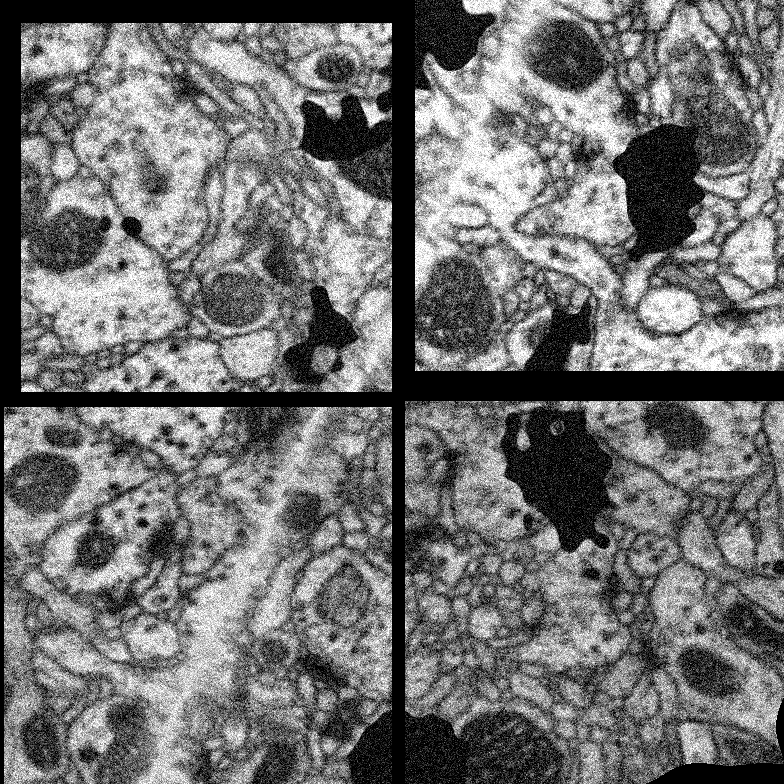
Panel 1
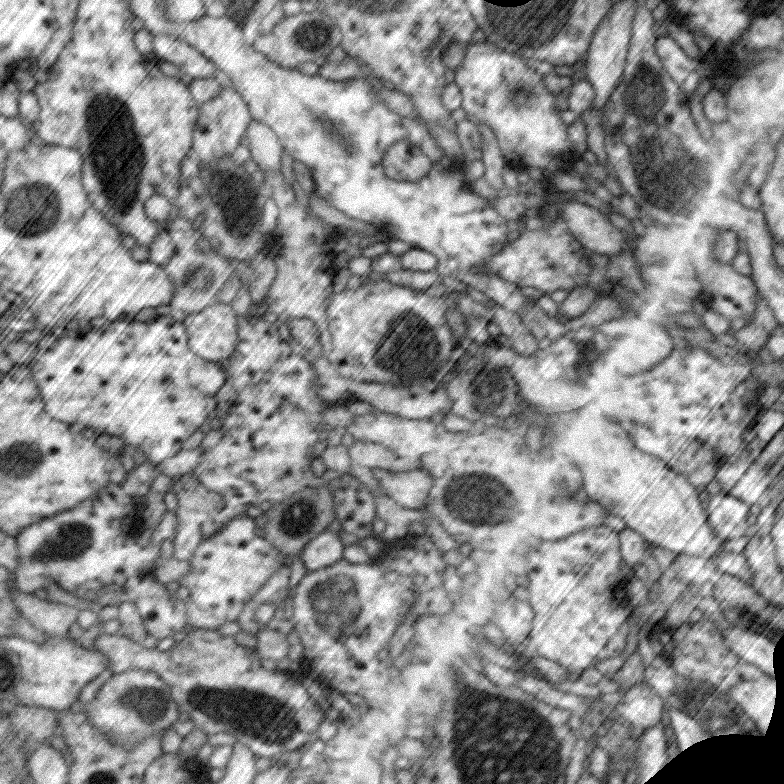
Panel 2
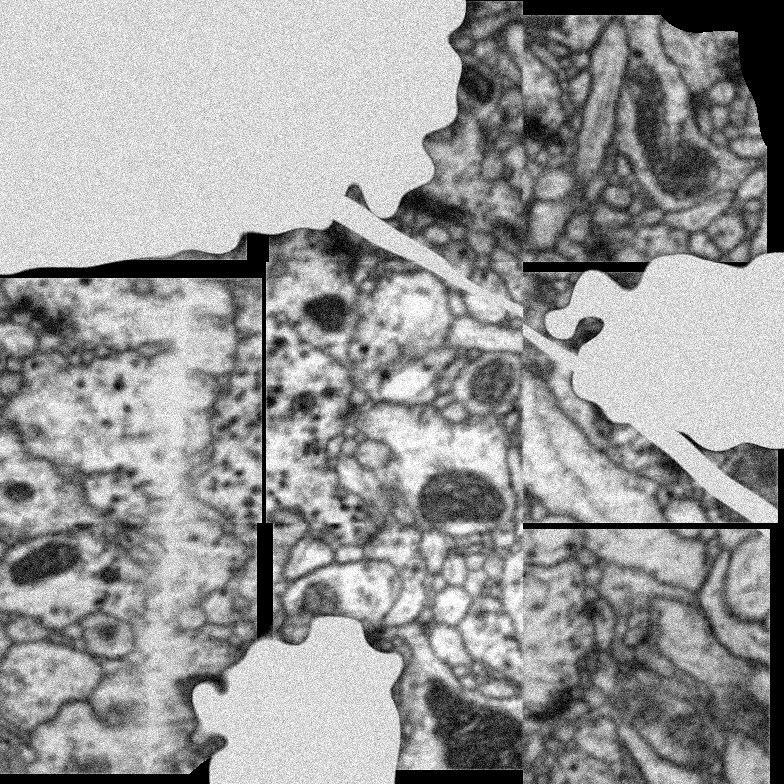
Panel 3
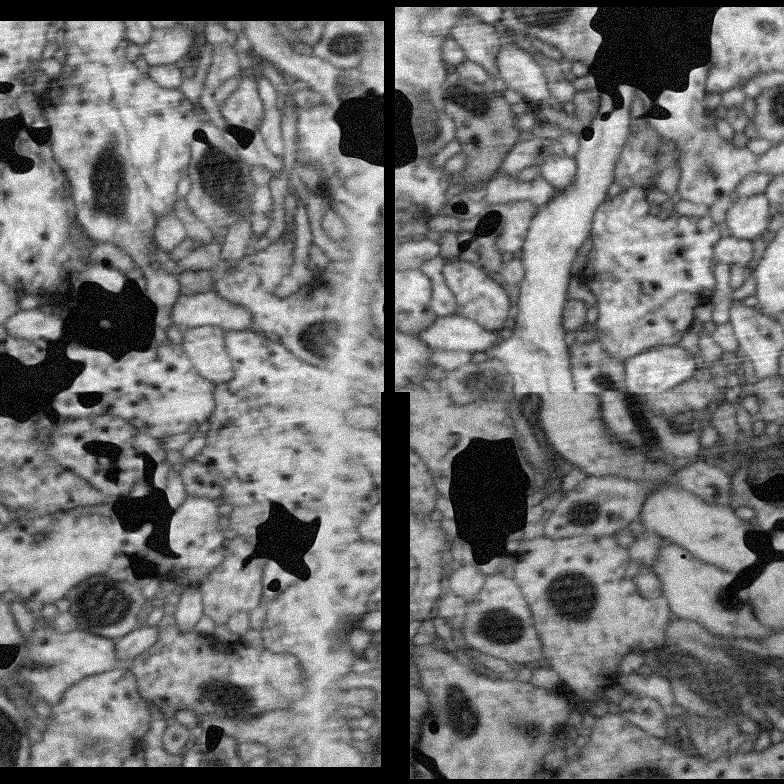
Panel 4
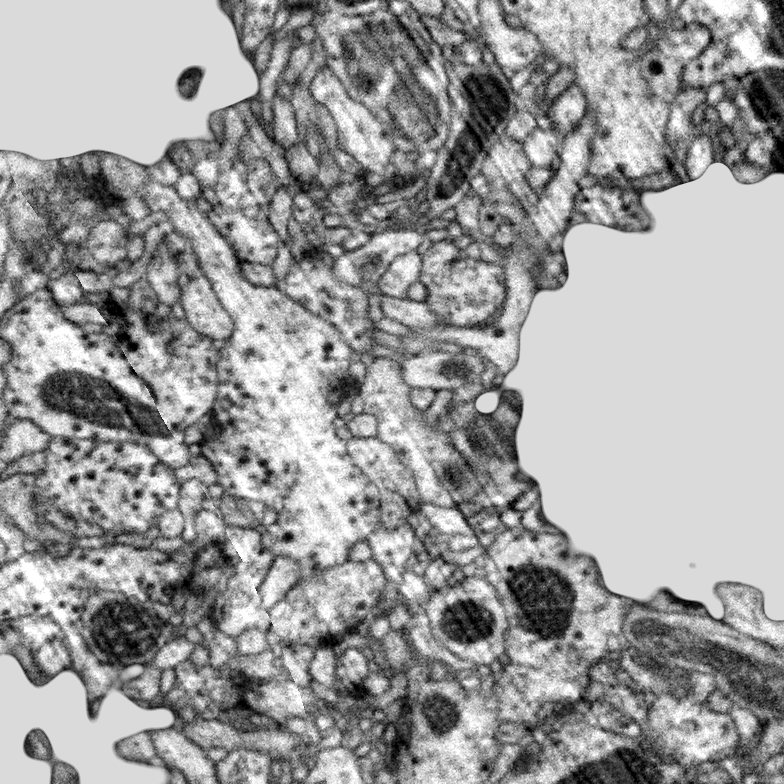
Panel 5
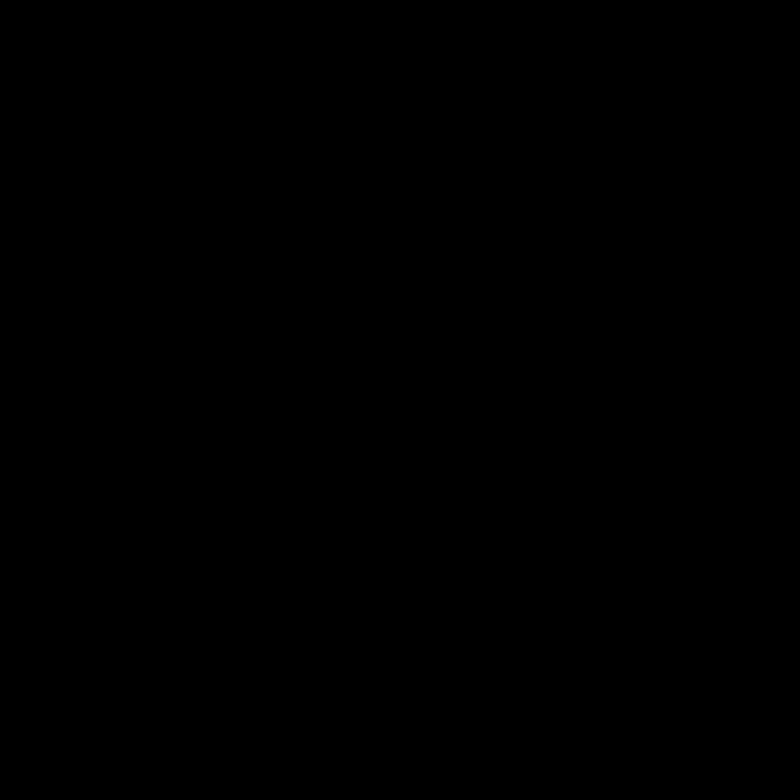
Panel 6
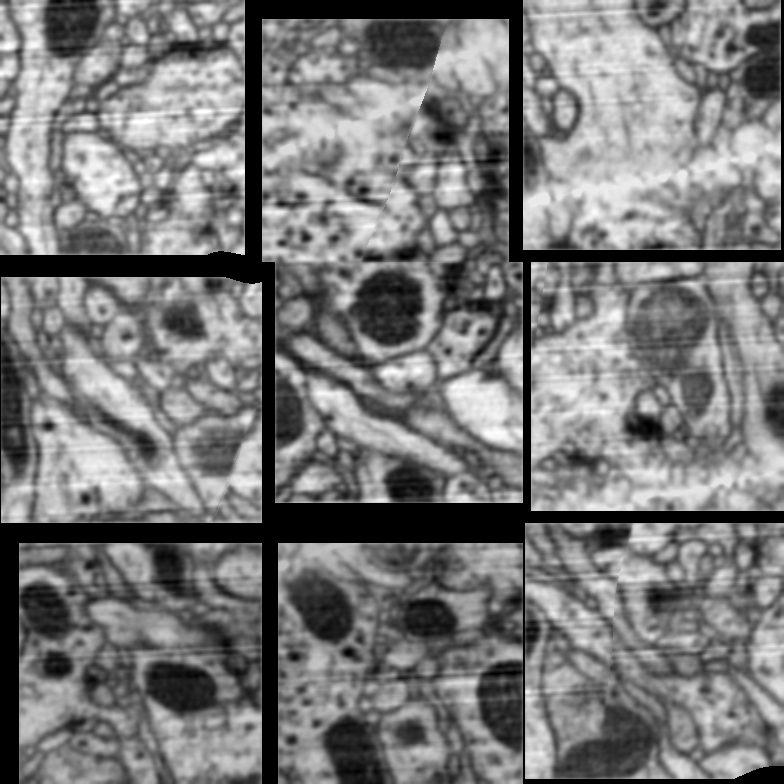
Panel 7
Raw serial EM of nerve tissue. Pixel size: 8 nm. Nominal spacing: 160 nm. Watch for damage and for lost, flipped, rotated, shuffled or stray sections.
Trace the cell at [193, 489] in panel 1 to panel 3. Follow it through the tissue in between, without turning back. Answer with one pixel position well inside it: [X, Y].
[200, 521]

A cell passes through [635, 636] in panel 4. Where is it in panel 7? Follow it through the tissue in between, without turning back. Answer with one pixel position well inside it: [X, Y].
[49, 689]

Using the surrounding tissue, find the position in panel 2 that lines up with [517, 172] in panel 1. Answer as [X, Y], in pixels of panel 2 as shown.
[472, 216]

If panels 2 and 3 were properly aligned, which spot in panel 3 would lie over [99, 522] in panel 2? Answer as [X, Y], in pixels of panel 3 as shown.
[97, 534]

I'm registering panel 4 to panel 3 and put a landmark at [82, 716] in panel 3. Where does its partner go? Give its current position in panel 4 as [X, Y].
[83, 695]

